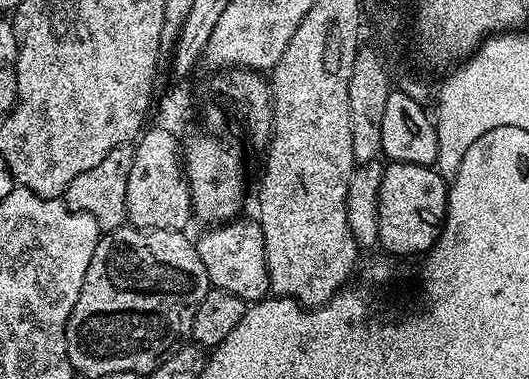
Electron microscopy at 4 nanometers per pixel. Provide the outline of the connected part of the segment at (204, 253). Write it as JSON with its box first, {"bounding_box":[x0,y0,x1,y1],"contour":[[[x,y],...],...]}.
{"bounding_box":[195,219,271,303],"contour":[[[232,219],[204,228],[207,230],[197,237],[195,250],[201,263],[205,263],[205,271],[214,288],[229,291],[229,295],[237,295],[237,299],[254,303],[271,293],[269,267],[265,263],[265,235],[258,220],[243,220]]]}

